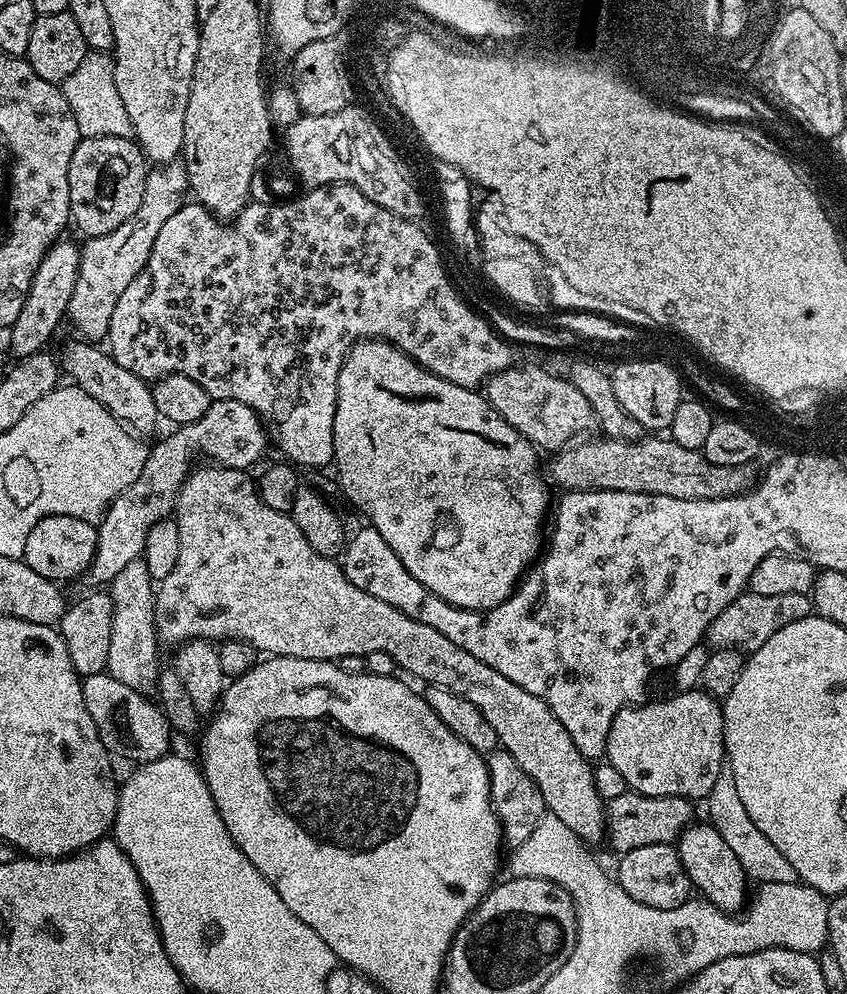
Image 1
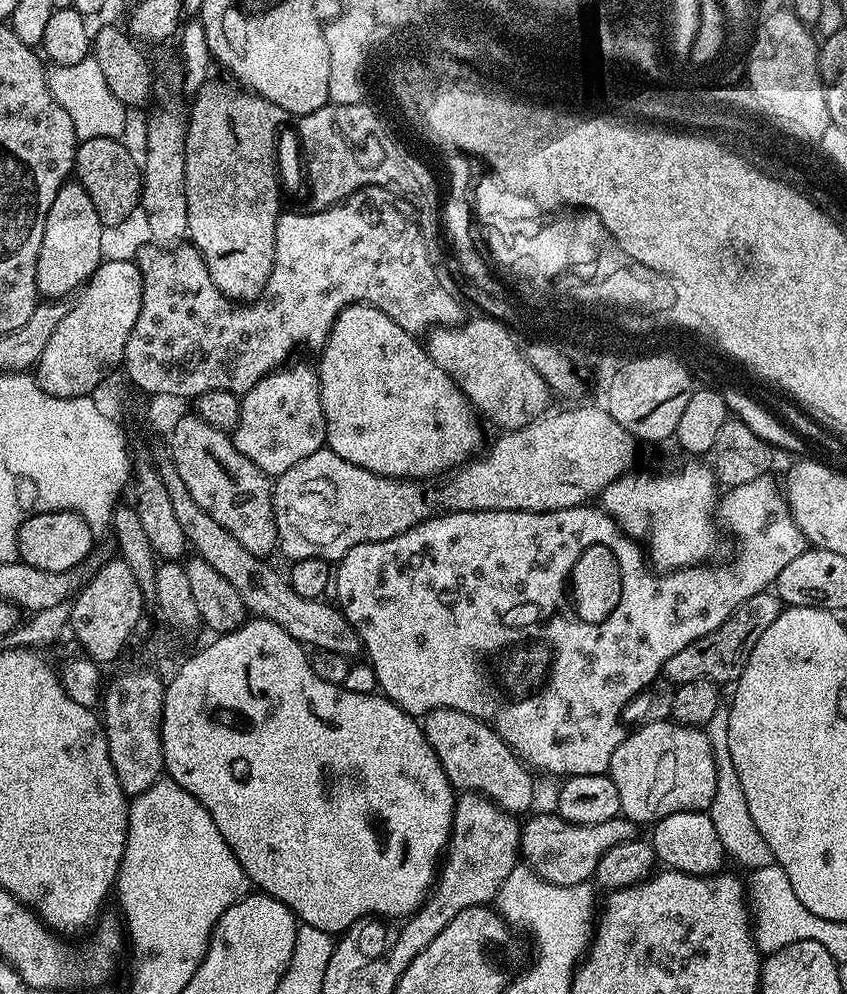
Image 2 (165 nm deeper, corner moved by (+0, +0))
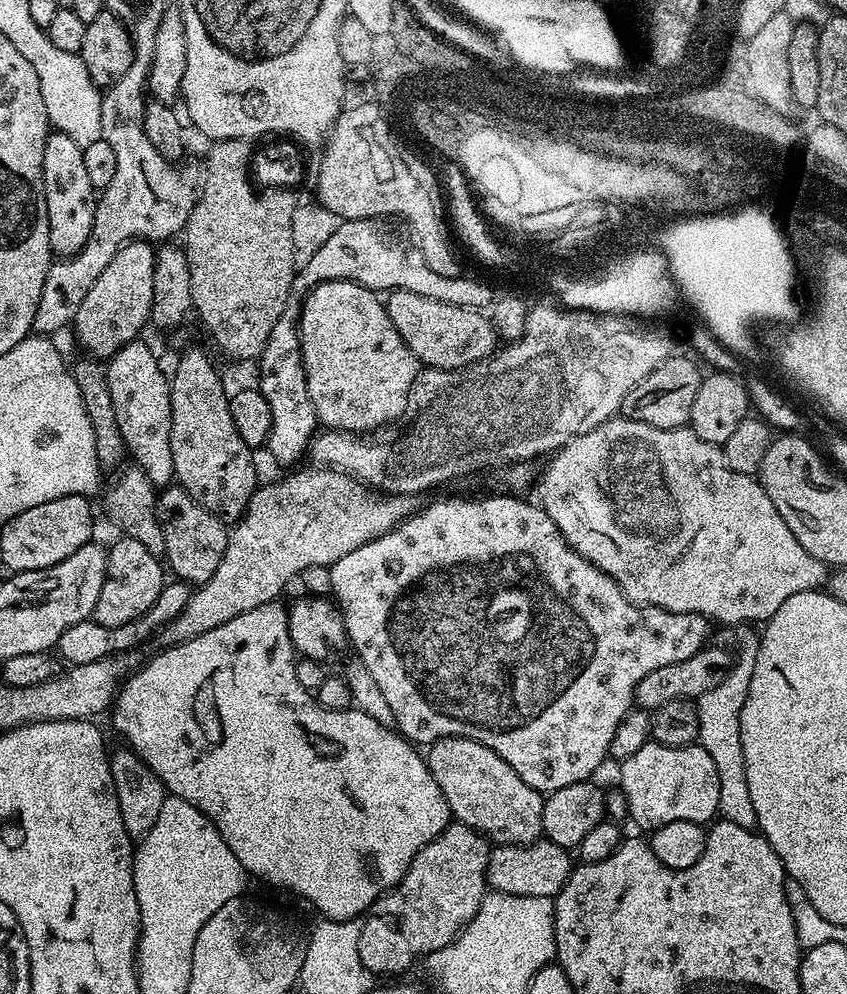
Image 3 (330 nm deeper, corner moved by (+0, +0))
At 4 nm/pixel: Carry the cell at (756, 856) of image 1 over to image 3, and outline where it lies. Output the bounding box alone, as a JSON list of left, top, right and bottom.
[695,635,759,828]

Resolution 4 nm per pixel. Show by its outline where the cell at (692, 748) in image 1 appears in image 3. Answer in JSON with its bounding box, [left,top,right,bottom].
[618,742,719,830]

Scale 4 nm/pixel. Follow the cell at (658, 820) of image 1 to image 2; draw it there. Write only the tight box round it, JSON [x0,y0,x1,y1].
[520,812,638,886]

